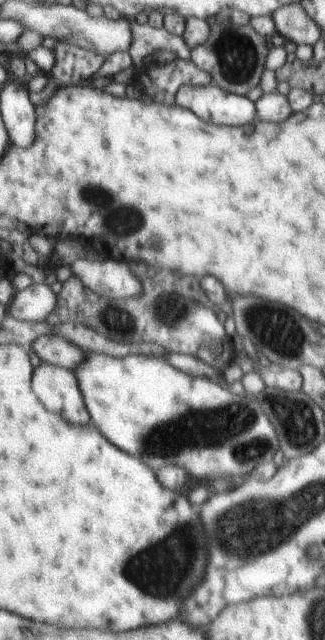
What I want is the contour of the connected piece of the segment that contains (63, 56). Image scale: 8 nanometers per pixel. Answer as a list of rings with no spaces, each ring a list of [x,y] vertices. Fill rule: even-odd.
[[[58,41],[53,50],[55,65],[49,76],[52,76],[60,87],[89,84],[98,77],[107,59],[98,52],[63,41]]]

